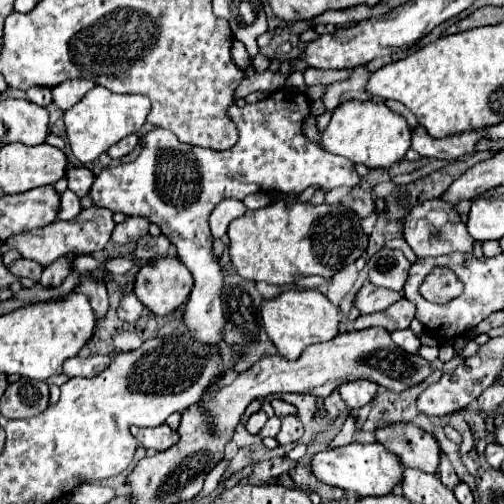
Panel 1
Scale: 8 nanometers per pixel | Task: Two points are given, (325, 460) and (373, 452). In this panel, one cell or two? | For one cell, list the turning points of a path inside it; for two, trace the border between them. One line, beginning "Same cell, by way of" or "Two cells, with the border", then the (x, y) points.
Same cell, by way of (349, 460)

